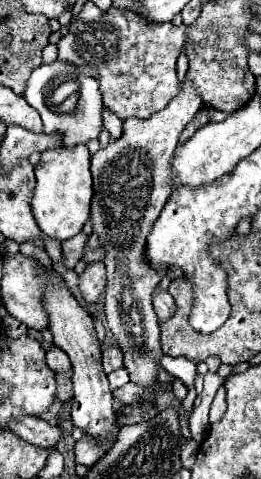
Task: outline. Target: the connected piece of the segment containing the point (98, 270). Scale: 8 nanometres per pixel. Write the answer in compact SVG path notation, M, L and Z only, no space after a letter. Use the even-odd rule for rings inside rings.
M94 262L94 264L88 264L86 270L80 274L80 292L84 296L84 300L88 304L94 304L98 302L102 290L106 286L106 274L104 274L104 264L102 262Z

